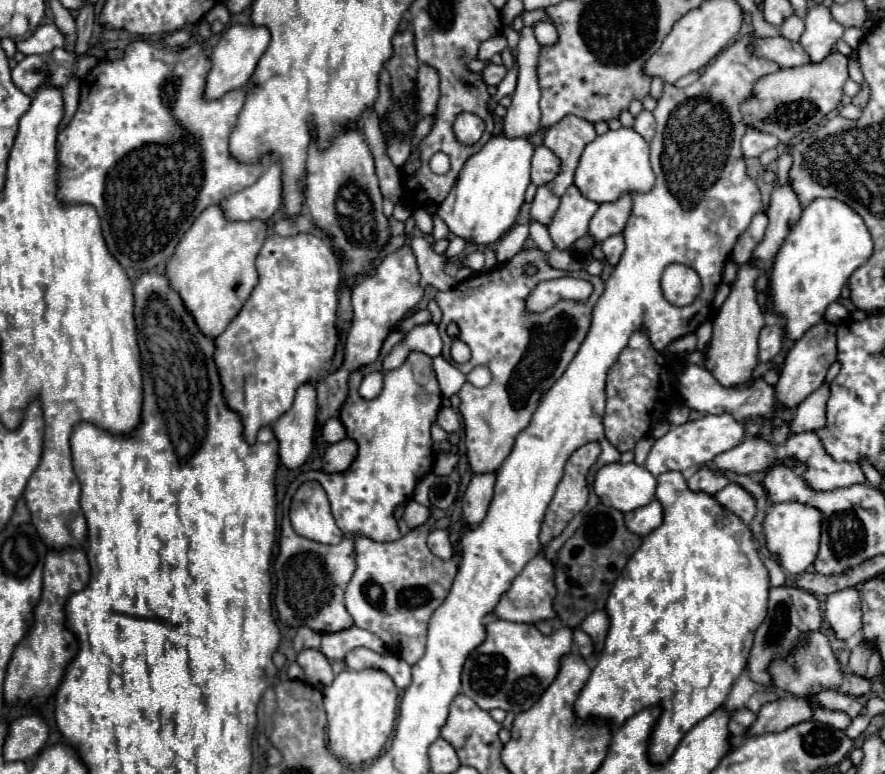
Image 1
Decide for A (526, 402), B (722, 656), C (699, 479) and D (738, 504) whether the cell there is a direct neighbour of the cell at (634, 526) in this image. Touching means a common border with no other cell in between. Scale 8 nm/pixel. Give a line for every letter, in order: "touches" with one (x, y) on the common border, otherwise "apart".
A: apart
B: touches (662, 517)
C: apart
D: apart

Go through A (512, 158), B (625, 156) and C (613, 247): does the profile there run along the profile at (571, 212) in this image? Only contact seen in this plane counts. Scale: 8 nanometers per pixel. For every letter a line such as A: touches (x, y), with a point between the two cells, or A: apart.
A: apart
B: touches (584, 195)
C: apart

